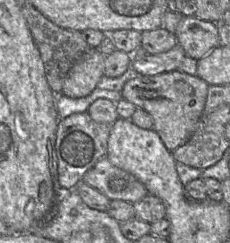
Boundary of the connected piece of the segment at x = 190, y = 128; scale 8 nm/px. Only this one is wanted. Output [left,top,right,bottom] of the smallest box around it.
[121,70,209,152]

